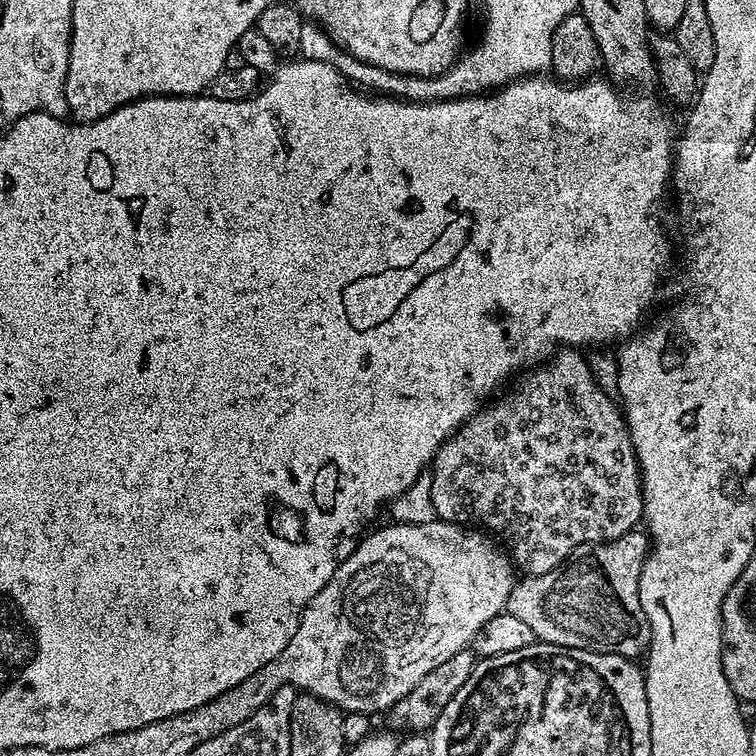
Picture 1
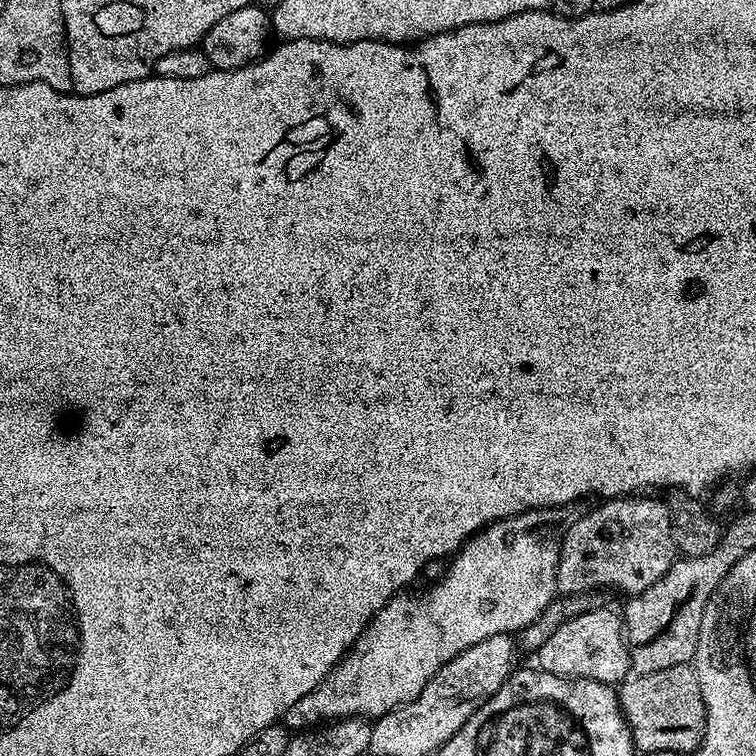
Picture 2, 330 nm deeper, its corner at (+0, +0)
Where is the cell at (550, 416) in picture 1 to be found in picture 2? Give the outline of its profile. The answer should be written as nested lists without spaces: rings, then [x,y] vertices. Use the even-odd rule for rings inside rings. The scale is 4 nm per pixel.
[[[629,494],[627,496],[618,496],[615,498],[605,499],[597,506],[593,512],[577,515],[574,526],[570,526],[564,533],[564,538],[560,542],[560,561],[556,566],[556,586],[561,593],[569,592],[590,592],[593,590],[609,590],[608,588],[617,588],[620,592],[628,592],[629,597],[640,595],[650,586],[654,586],[654,582],[658,582],[658,578],[662,578],[670,570],[670,566],[675,564],[678,559],[678,551],[676,549],[674,534],[671,532],[670,510],[663,499],[651,500],[648,494]]]

